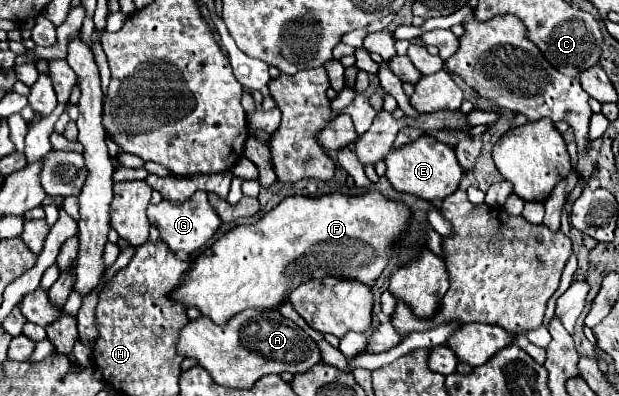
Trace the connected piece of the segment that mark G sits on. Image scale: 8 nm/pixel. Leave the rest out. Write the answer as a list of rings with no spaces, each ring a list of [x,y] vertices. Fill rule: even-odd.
[[[196,192],[190,200],[186,200],[182,204],[172,204],[172,202],[166,202],[166,200],[162,200],[160,204],[150,204],[148,206],[148,220],[152,220],[152,224],[160,232],[160,238],[176,254],[196,252],[200,246],[204,246],[212,238],[212,234],[222,224],[220,218],[216,216],[216,212],[212,210],[212,206],[208,204],[206,192]]]

